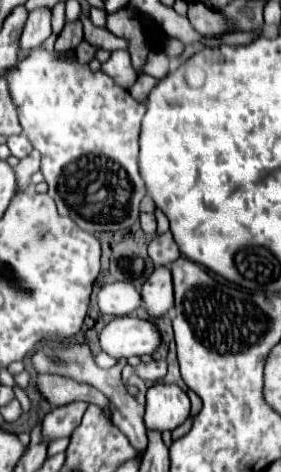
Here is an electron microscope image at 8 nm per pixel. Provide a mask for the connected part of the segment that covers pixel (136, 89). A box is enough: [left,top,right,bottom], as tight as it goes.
[129,76,157,102]

